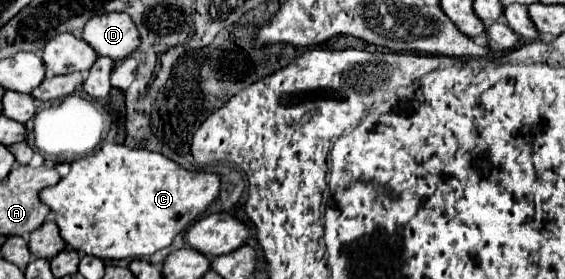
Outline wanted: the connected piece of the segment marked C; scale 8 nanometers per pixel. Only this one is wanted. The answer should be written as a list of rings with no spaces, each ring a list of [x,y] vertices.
[[[104,144],[98,152],[94,154],[88,154],[84,158],[78,158],[70,164],[70,174],[66,178],[62,178],[56,186],[50,186],[50,188],[44,188],[40,192],[40,198],[42,202],[50,208],[50,212],[54,214],[54,222],[58,224],[60,228],[60,236],[62,240],[74,248],[76,252],[80,254],[92,254],[92,256],[98,256],[102,260],[106,258],[112,258],[112,260],[122,260],[122,258],[142,258],[142,256],[150,256],[154,254],[156,250],[162,250],[166,246],[172,244],[172,238],[180,232],[184,232],[190,222],[194,222],[194,218],[198,218],[218,196],[218,190],[220,190],[220,176],[218,174],[212,174],[212,172],[188,172],[184,168],[180,168],[176,162],[172,162],[170,158],[158,154],[158,152],[150,152],[150,150],[144,150],[144,148],[128,148],[124,144]]]

